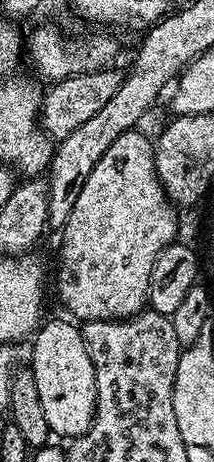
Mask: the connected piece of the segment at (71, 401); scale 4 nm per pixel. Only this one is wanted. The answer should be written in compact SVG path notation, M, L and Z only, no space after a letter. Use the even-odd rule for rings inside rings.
M44 321L33 335L29 373L41 396L41 409L49 420L52 435L74 440L85 434L95 418L95 365L89 360L82 329L74 321ZM75 325L75 326L74 326ZM35 342L35 343L34 343Z

